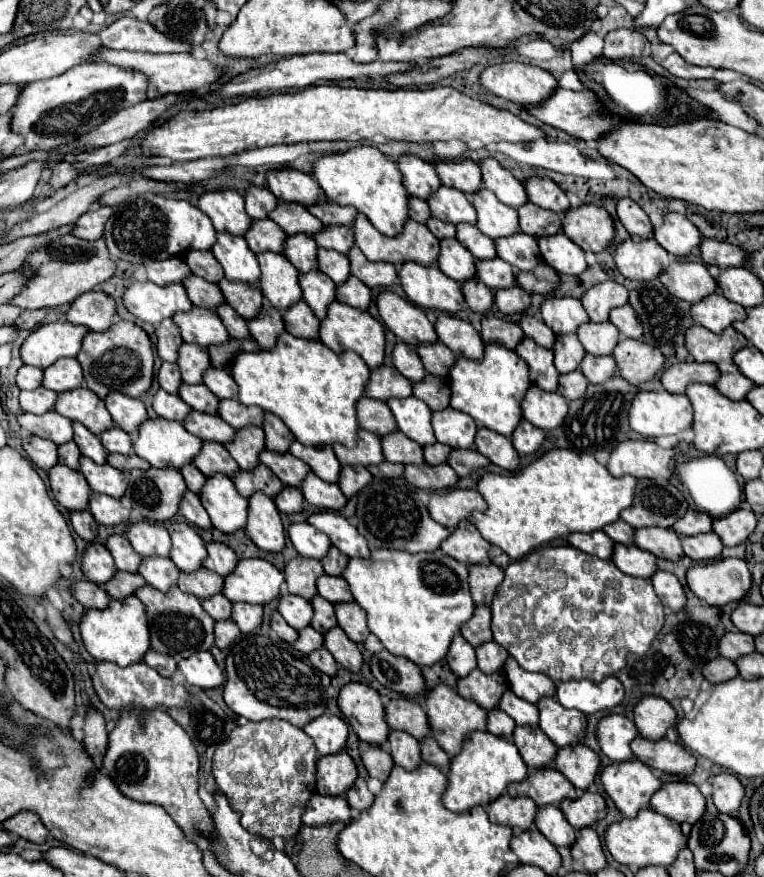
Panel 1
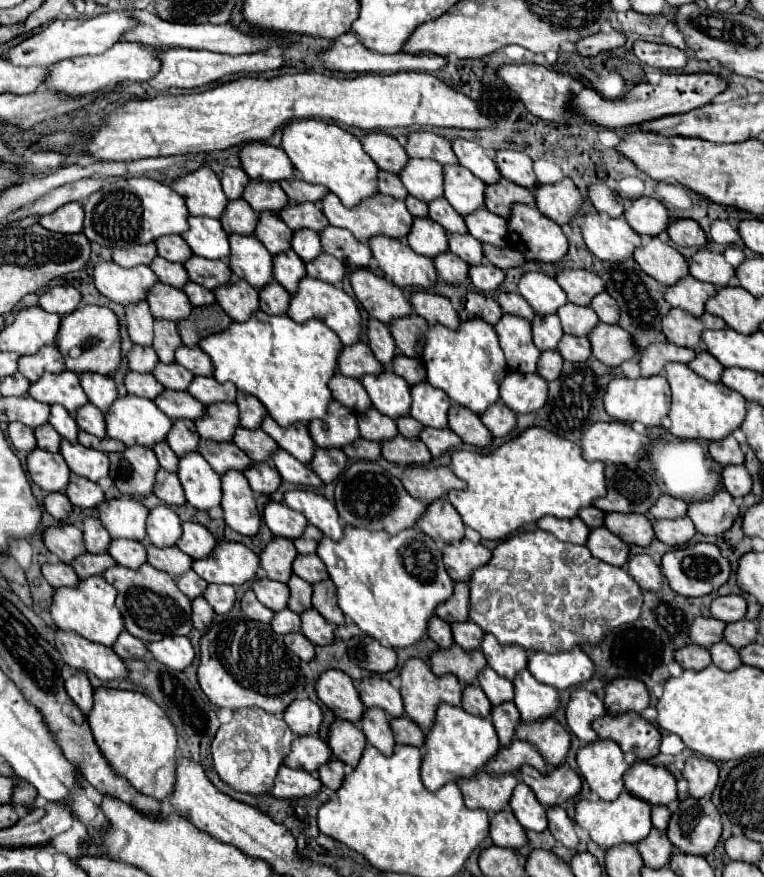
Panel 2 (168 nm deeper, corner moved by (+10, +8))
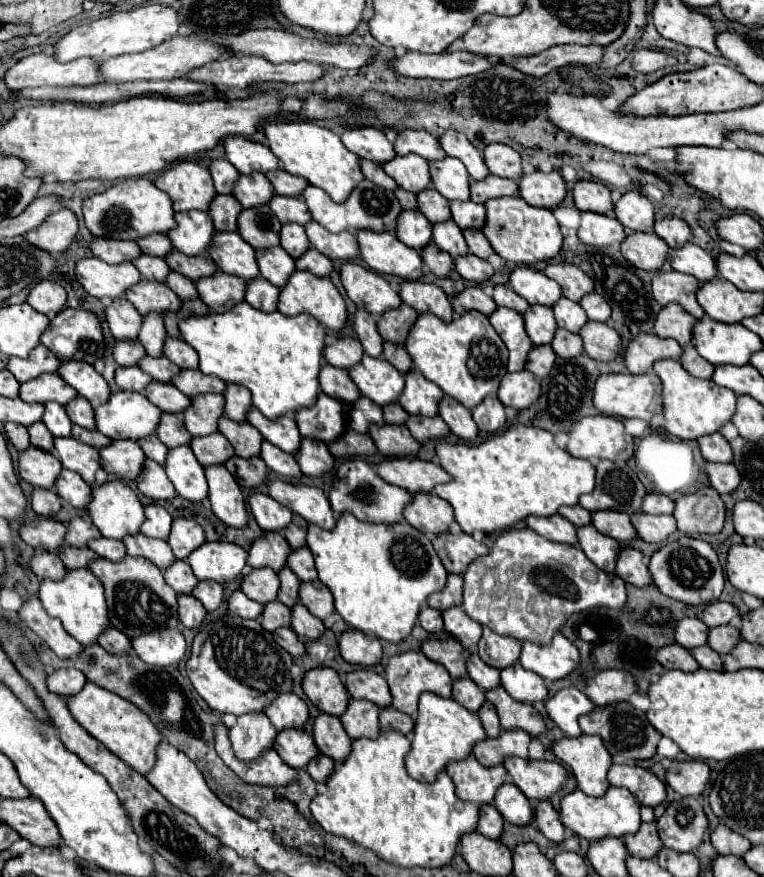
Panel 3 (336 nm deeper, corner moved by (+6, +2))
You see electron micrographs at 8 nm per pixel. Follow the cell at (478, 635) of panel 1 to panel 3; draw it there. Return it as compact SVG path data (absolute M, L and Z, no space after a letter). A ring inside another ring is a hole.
M449 575L447 587L443 591L439 591L437 595L431 595L427 599L427 605L437 609L437 611L445 611L449 607L459 607L461 599L463 599L463 577L461 575Z

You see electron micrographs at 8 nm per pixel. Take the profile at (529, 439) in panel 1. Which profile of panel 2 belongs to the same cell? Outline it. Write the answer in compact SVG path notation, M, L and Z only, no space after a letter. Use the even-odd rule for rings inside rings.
M503 401L489 405L489 409L479 415L479 419L493 433L493 437L505 437L515 427L515 413Z

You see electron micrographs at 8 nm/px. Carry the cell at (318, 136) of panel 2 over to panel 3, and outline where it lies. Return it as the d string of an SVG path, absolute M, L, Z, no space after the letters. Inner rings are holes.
M271 121L263 131L267 147L279 157L283 169L291 175L305 177L315 187L321 187L335 203L345 203L345 199L349 199L349 191L353 191L357 183L365 181L365 175L361 173L361 157L347 151L339 135L325 127L307 121Z

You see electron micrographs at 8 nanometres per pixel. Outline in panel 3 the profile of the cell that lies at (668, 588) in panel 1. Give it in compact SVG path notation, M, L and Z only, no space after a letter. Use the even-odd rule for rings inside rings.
M623 547L617 559L617 569L615 573L625 579L625 583L635 585L635 587L647 587L653 583L653 577L647 571L647 561L641 555L641 551L633 547Z

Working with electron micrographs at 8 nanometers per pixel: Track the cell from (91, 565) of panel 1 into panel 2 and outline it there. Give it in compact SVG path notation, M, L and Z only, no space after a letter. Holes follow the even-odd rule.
M63 523L63 525L57 525L57 527L47 527L41 537L43 537L45 547L53 555L57 555L61 561L71 563L73 557L85 553L81 529L75 527L75 525Z

